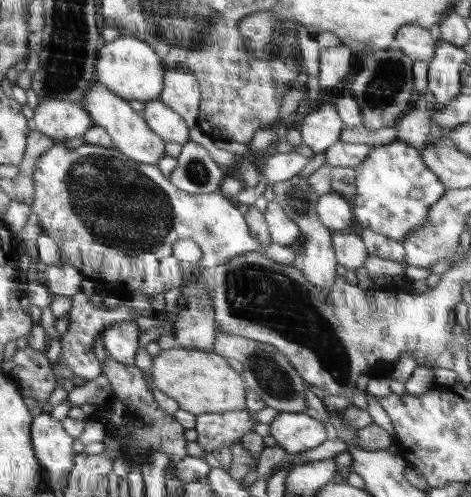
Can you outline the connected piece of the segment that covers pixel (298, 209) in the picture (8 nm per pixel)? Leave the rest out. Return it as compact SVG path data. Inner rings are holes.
M298 175L286 181L273 183L268 190L268 194L273 201L280 204L286 217L296 223L300 228L301 234L306 237L304 255L300 258L300 271L302 271L304 279L310 281L316 289L322 291L322 299L326 299L330 289L332 289L332 285L334 285L334 281L336 281L336 266L338 263L334 249L332 249L332 232L319 220L315 208L321 195L313 192L307 180L299 178Z

